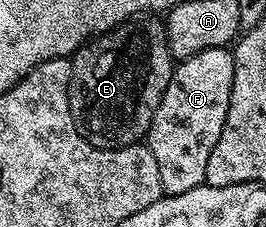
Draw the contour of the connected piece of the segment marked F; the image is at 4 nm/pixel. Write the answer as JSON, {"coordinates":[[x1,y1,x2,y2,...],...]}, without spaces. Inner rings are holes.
{"coordinates":[[227,48,198,51,198,55,183,58,173,68,172,78,162,95,162,103,148,128,146,144,158,163,158,179,167,196,182,195,206,182,206,162,222,127,226,123,226,111,230,107,230,87,234,83,234,59]]}

